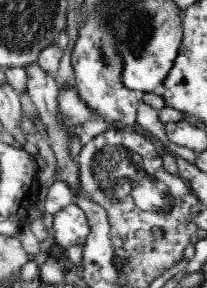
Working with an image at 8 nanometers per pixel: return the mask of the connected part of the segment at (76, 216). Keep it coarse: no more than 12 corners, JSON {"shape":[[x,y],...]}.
{"shape":[[75,202],[53,215],[55,237],[65,248],[91,232]]}

